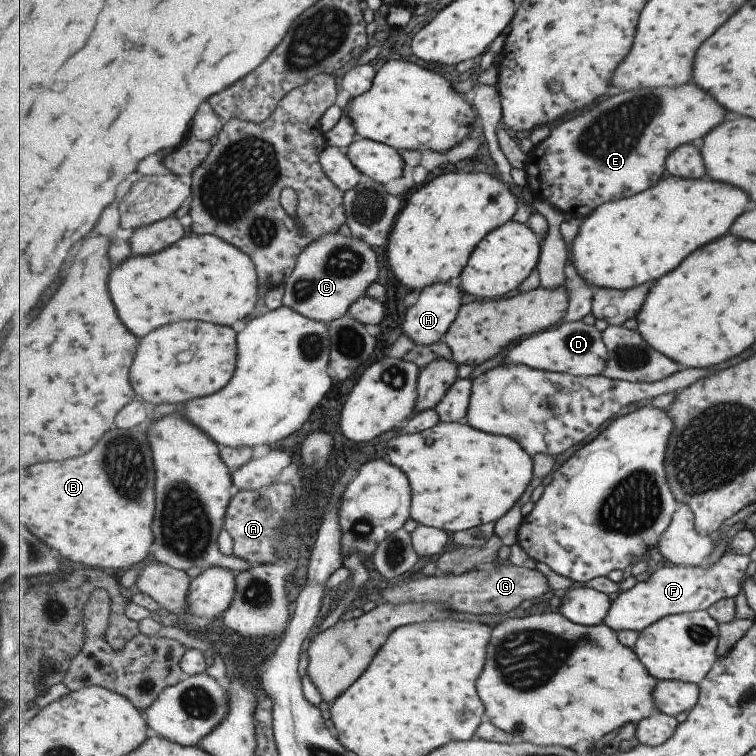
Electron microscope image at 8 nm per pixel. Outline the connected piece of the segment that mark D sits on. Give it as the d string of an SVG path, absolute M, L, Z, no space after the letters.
M581 320L565 322L523 339L508 352L504 362L525 364L539 370L569 373L578 377L597 376L603 375L605 368L609 366L609 350L603 332Z

